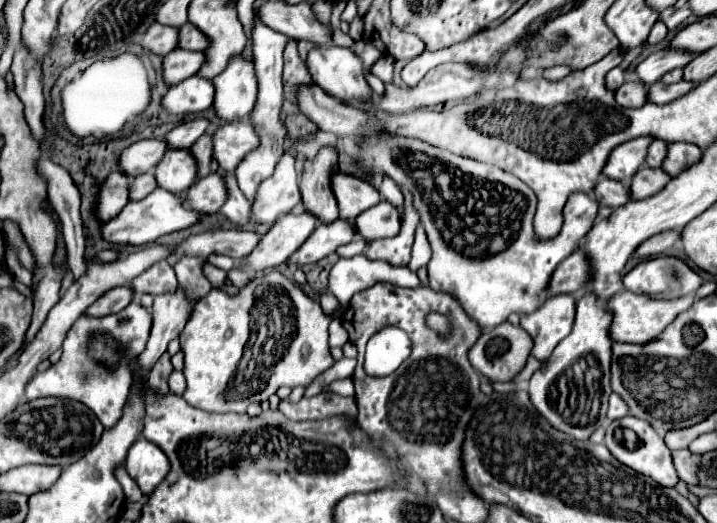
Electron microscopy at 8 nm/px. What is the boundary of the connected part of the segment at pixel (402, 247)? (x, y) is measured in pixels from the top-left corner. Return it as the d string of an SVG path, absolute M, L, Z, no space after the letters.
M401 186L401 190L403 190L403 196L405 196L405 210L403 210L403 220L401 220L401 230L399 230L399 234L397 234L397 236L393 236L393 238L383 238L383 240L371 242L371 244L369 244L369 248L365 250L365 256L367 256L369 260L385 260L385 262L389 262L391 266L407 266L407 262L409 262L409 258L411 258L413 234L415 234L415 228L417 228L417 224L419 224L419 214L415 212L415 206L413 206L413 196L409 194L409 190L405 190L403 186Z

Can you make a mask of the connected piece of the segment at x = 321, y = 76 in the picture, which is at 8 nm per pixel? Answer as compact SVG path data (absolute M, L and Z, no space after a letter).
M315 46L307 54L307 68L315 84L339 100L369 100L373 94L365 82L363 62L349 48Z

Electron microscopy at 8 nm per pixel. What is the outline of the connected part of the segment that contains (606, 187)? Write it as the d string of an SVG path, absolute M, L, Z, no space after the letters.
M603 178L595 186L595 198L597 198L597 202L603 202L609 208L619 208L619 206L623 206L625 202L631 200L631 194L629 194L629 188L623 182Z

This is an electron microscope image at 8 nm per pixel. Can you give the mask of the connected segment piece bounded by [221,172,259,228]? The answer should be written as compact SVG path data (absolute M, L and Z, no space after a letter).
M225 172L225 180L227 180L229 196L227 196L227 202L221 208L221 214L227 220L231 220L235 226L239 226L239 228L257 228L259 226L257 222L249 222L249 218L251 218L251 204L241 194L235 176L231 172Z

